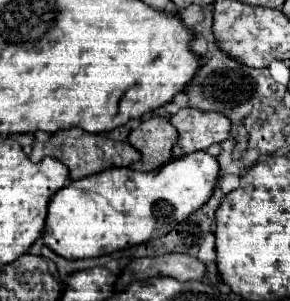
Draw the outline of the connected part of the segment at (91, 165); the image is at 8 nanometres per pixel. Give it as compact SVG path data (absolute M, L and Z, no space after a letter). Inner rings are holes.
M70 128L70 130L56 132L56 134L48 136L46 142L36 140L34 146L32 146L30 160L40 162L46 156L62 160L66 164L66 168L70 170L70 180L80 180L84 176L102 172L104 162L106 162L106 170L108 170L108 168L126 168L126 166L130 166L132 162L136 162L140 158L138 150L134 150L130 146L130 142L114 142L110 138L106 138L106 142L104 142L102 134L88 134L88 132L80 130L80 128Z

